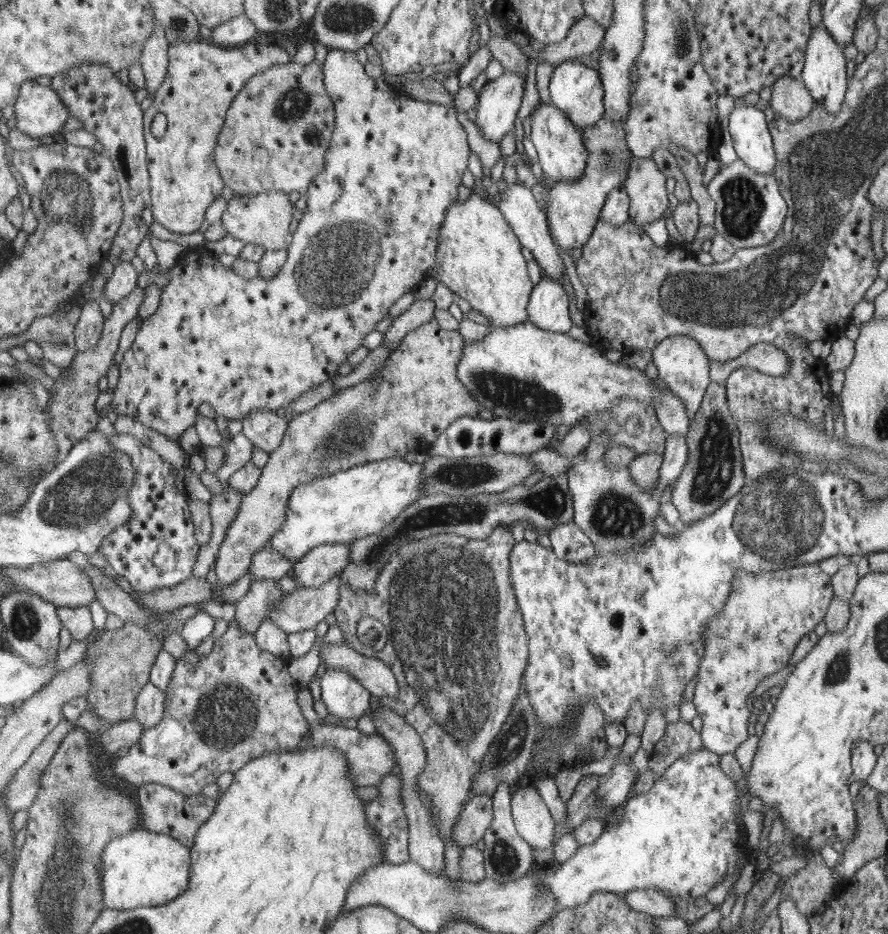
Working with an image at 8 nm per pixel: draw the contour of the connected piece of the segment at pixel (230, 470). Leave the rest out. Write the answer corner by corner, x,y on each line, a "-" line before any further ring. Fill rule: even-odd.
242,431
231,435
230,442
224,445
227,455
224,465
216,471
216,480
227,487
227,482
232,474
243,469
245,465
248,465
248,462
251,462
255,447
255,444
249,438
246,438

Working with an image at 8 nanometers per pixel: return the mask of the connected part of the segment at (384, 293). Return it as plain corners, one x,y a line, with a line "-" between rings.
329,49
323,67
323,82
326,84
327,93
335,101
336,128
332,134
331,148
327,152
327,164
323,172
315,177
307,191
307,207
301,216
298,227
290,236
290,244
287,249
286,262
279,271
269,280
258,277
252,280
241,277
233,269
222,265
215,256
202,254
200,266
196,268
196,252
194,254
181,255
178,264
174,265
170,282
164,287
157,310
143,320
142,326
136,335
130,349
124,353
124,360
118,368
118,383
115,388
114,398
109,404
117,416
136,418
144,423
150,430
157,430
166,435
170,440
178,442
181,434
190,426
194,426
195,418
198,418
198,408
203,403
208,403
217,416
223,416
228,420
240,420
259,410
275,413
279,408
285,410
292,405
303,393
315,386
326,383
330,377
337,374
338,367
348,360
346,354
358,350
362,346
362,340
366,334
374,331
376,324
389,316
391,306
395,304
426,276
426,272
433,268
436,262
436,253
439,246
439,232
443,226
447,214
447,208
456,200
458,186
462,180
462,174
466,172
468,164
468,142
466,142
466,128
463,123
456,120
454,108
440,103
428,103
422,99
413,99
385,81
384,76
373,78
366,75
365,66
356,58
354,51

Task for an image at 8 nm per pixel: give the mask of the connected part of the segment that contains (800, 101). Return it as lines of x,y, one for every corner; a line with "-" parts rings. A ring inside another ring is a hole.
790,75
777,78
771,86
769,104
778,117
799,121
815,108
816,102
801,77

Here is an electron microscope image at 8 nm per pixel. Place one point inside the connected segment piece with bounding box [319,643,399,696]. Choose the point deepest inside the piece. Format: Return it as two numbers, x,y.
373,673

